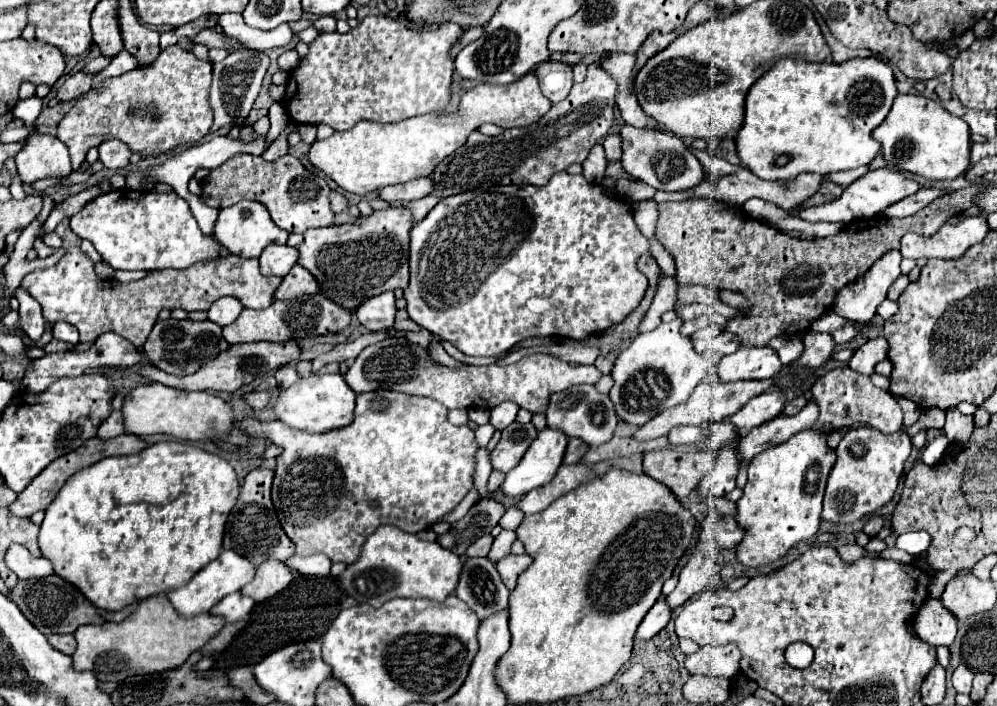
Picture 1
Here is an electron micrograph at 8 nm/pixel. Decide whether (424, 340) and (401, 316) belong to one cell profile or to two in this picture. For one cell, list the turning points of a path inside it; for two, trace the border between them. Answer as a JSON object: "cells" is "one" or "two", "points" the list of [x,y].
{"cells":"two","points":[[400,332],[418,332],[421,330],[421,328]]}

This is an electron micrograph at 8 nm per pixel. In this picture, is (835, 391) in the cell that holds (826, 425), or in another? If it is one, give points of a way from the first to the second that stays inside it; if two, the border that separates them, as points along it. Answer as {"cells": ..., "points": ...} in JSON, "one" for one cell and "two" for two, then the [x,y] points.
{"cells":"one","points":[[823,404]]}

